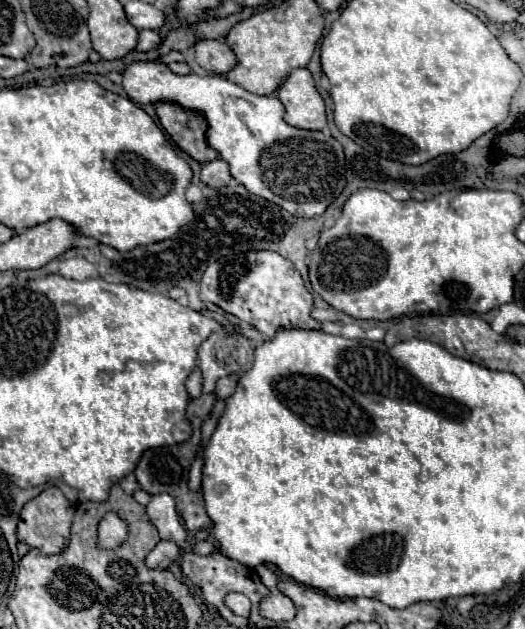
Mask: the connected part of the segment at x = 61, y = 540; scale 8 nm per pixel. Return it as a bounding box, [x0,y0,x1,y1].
[17,486,73,554]

